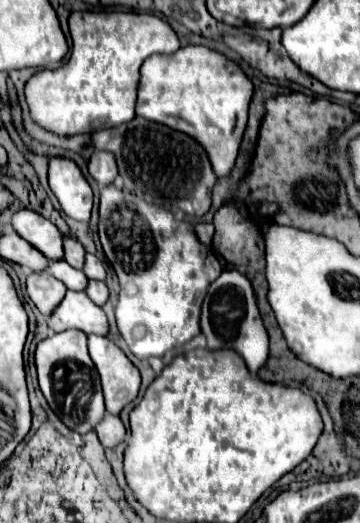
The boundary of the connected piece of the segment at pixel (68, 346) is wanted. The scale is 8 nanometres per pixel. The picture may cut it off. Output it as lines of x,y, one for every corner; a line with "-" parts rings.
76,329
54,333
52,337
38,343
34,361
40,391
44,393
52,411
72,431
88,433
104,415
104,399
100,389
100,377
86,349
86,335

